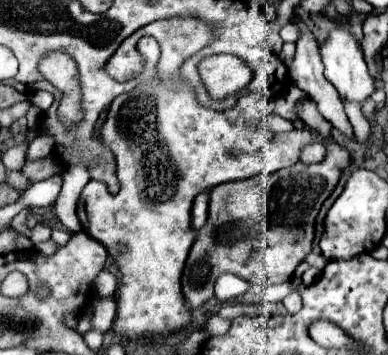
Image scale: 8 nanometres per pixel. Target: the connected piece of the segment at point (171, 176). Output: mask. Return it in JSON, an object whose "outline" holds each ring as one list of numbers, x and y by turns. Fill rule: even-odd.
{"outline":[[196,16,156,20,136,30,136,34,120,44,114,52,114,58,110,58,106,64,106,72,114,80,124,82,140,72,140,54,136,50,136,42,146,34,156,36,162,50,156,68,158,74,154,80,150,80,150,88,138,86,132,92,114,98,100,132,102,142,116,154,120,192,118,196,112,196,104,182,90,180,78,200,78,218,84,232,106,246,108,254,114,258,120,270,120,284,112,298,116,302,114,330,122,338,160,338,184,328,190,322,190,310,186,308,180,290,180,276,188,250,196,238,196,232,190,228,190,208,194,196,222,182,244,180,256,174,272,174,280,168,288,168,298,162,298,152,308,144,308,140,312,142,316,138,314,132,308,134,306,129,295,127,294,132,278,136,284,142,274,142,274,134,262,126,262,112,254,112,254,108,258,108,258,94,244,94,234,108,222,112,210,110,198,102,198,96,190,84,180,78,180,66,196,50,202,50,216,38,216,26],[230,150,234,150,236,156,230,156]]}

